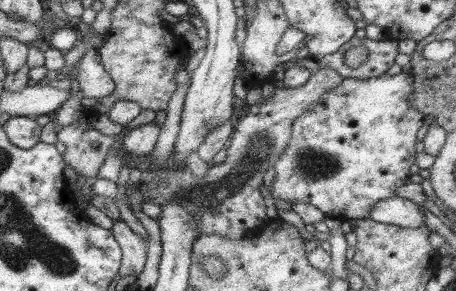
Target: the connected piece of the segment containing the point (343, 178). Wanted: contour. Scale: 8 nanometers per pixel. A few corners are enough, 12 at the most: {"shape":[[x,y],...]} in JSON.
{"shape":[[409,73],[297,117],[269,197],[367,219],[413,165]]}

